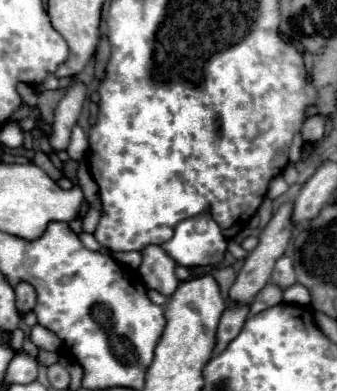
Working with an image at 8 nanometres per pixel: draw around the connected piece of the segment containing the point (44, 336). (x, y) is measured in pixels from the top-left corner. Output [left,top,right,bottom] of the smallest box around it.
[32,325,62,351]

